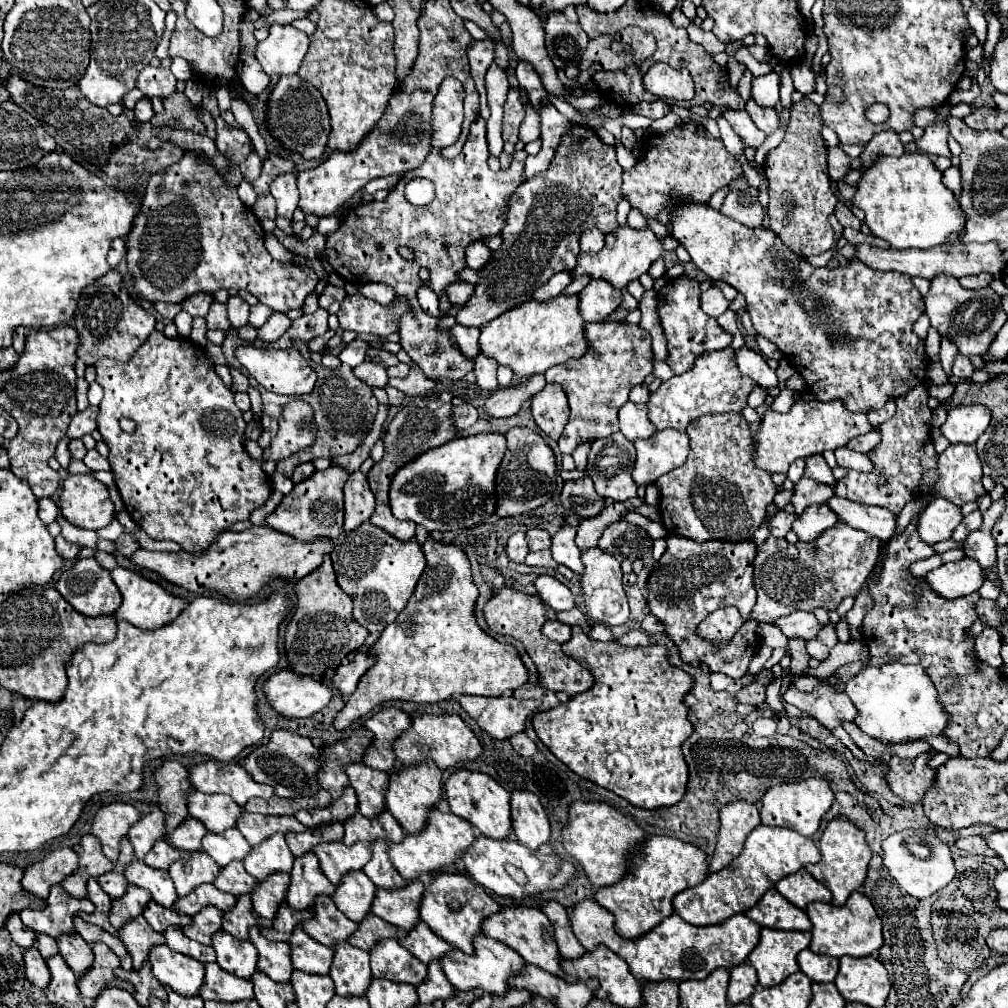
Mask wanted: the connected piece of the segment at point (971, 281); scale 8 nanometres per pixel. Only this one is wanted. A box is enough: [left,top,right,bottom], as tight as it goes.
[960,273,992,289]

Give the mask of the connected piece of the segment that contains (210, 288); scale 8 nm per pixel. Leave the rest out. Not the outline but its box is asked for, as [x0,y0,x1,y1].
[126,153,318,313]

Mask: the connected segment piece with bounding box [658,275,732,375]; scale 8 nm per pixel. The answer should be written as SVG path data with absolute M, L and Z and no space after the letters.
M688 275L676 277L666 281L666 285L658 291L658 315L660 325L664 329L666 341L668 341L668 357L666 363L674 371L674 375L682 375L690 371L696 357L700 357L706 351L718 351L726 349L732 343L732 335L726 333L718 321L710 315L706 315L700 309L700 283Z

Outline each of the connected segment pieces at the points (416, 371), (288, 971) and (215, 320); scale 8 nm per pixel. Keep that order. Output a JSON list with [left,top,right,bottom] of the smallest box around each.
[[388,362,436,396],[250,927,294,983],[206,303,230,331]]

